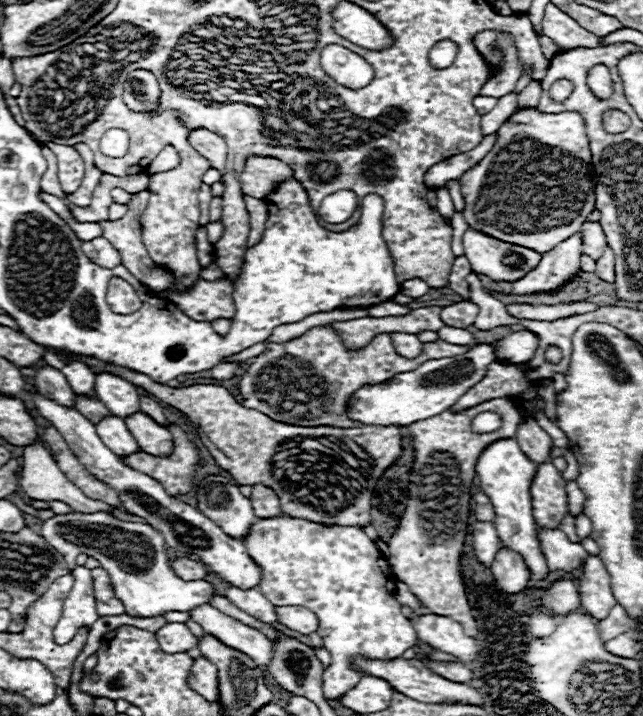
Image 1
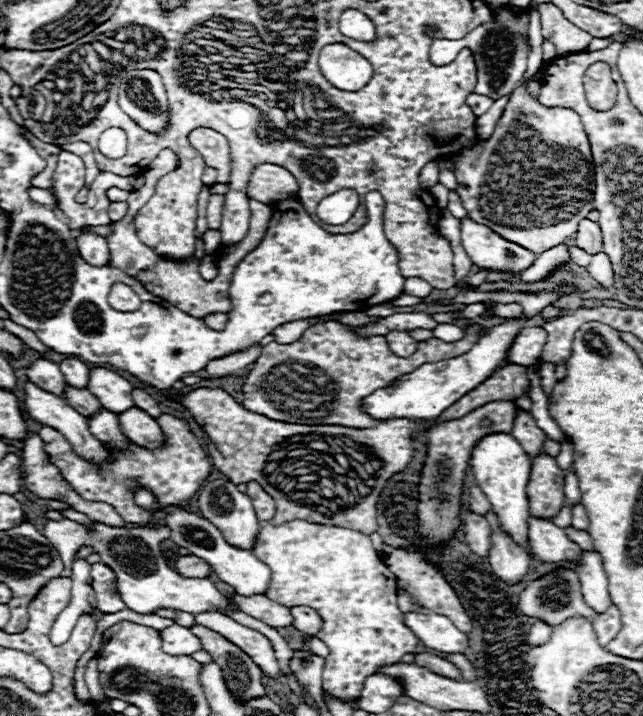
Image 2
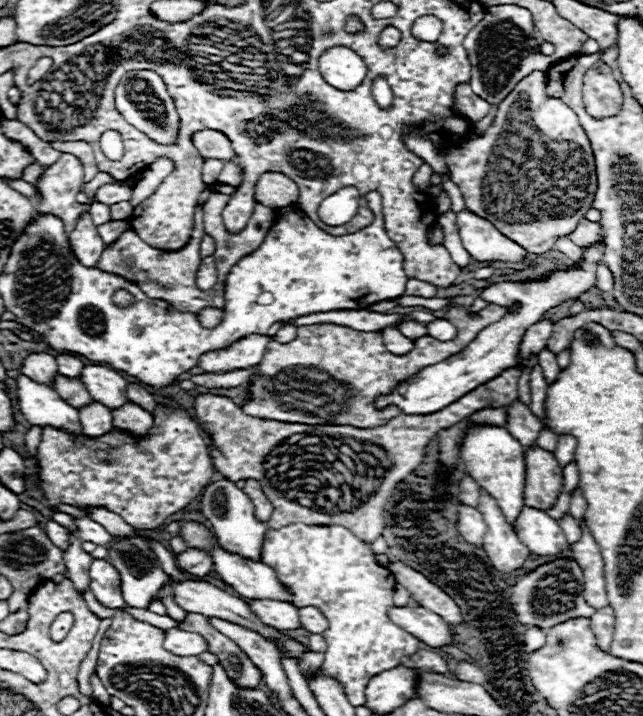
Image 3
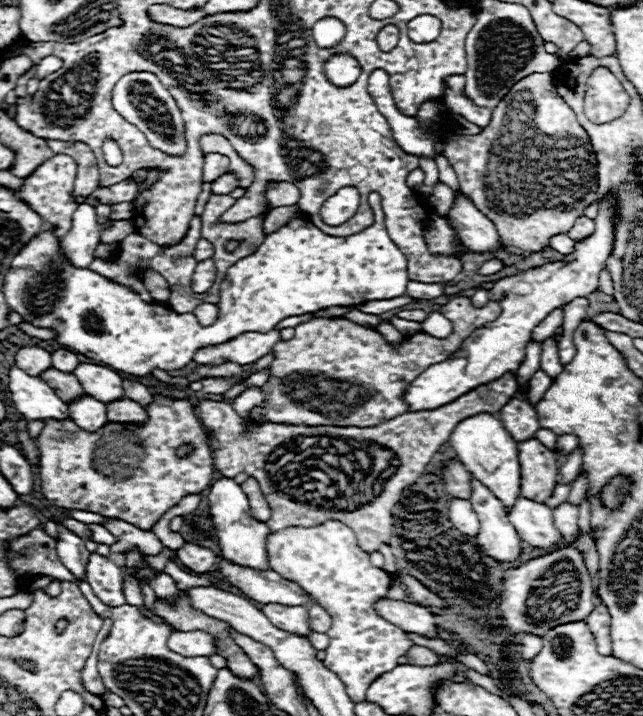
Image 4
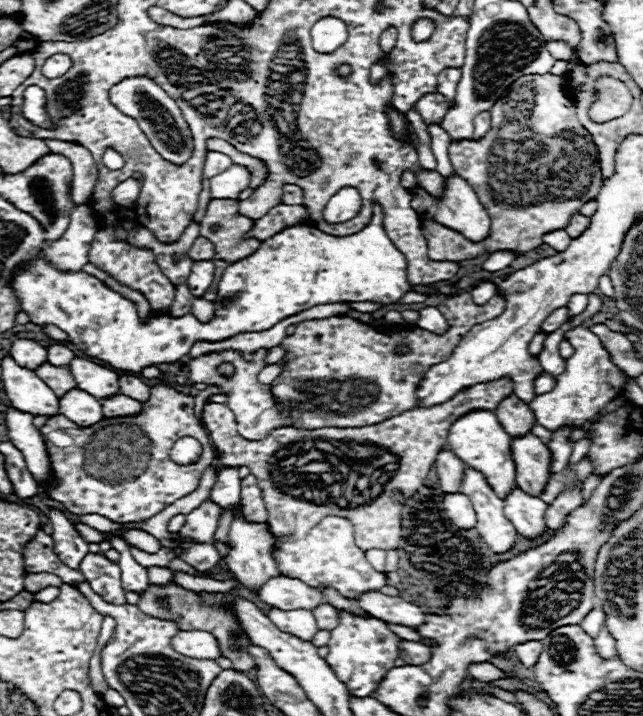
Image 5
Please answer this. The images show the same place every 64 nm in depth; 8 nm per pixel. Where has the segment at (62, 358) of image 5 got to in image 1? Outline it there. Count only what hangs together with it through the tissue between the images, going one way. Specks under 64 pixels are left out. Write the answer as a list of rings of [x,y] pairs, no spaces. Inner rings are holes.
[[[70,362],[62,368],[62,374],[66,376],[70,388],[80,394],[80,396],[96,396],[94,392],[94,372],[86,366],[86,364],[80,364],[80,362]]]

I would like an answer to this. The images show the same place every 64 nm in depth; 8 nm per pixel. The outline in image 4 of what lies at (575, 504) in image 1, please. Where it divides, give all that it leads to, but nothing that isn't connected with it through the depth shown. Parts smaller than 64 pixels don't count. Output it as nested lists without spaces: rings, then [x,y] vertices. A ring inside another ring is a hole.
[[[576,448],[568,458],[566,462],[560,466],[560,482],[564,484],[570,484],[578,478],[580,474],[580,466],[582,466],[582,458],[580,458],[580,448]]]

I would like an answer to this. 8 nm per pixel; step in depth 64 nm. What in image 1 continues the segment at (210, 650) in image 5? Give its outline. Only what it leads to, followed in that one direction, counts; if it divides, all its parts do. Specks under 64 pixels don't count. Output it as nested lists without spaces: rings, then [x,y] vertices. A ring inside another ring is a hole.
[[[168,622],[164,624],[160,630],[154,632],[160,648],[168,654],[176,654],[176,652],[186,652],[194,646],[198,646],[196,636],[190,632],[190,628],[182,622]]]

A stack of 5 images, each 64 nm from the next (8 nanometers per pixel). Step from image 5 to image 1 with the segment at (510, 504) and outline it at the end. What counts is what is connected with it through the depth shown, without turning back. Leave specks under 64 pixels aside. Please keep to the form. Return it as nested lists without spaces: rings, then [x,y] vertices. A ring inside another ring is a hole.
[[[538,528],[538,538],[542,544],[542,552],[548,560],[550,570],[560,570],[568,576],[576,576],[586,562],[588,552],[582,544],[574,544],[562,530],[542,530]]]

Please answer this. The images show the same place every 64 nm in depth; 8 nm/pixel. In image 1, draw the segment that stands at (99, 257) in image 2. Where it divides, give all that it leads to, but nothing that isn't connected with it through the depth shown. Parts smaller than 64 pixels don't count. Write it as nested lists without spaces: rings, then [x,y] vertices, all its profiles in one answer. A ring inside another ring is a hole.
[[[96,238],[96,240],[84,242],[82,250],[90,260],[94,260],[94,264],[102,264],[104,268],[120,266],[120,252],[106,238]]]

